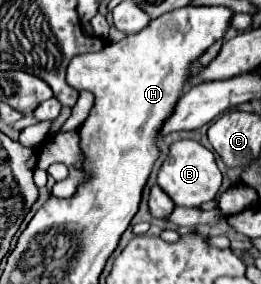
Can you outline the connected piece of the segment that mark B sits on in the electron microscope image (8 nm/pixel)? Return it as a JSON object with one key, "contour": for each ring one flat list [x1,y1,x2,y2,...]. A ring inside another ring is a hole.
{"contour":[[180,139,172,143,158,171,158,185,174,201,174,205,182,205,182,207,200,207,202,203,212,201,220,189,220,183,222,183,222,175,214,161,212,151,192,139]]}

